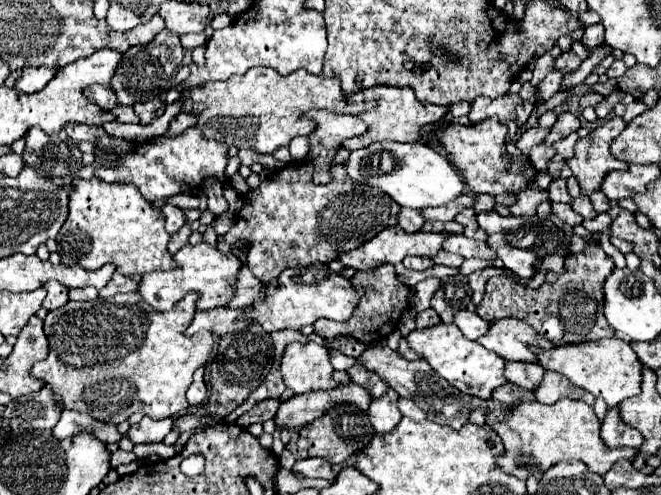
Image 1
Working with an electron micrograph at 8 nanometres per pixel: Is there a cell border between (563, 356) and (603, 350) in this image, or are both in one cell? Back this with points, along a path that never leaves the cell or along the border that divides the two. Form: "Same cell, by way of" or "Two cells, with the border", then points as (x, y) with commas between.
Same cell, by way of (583, 350)

